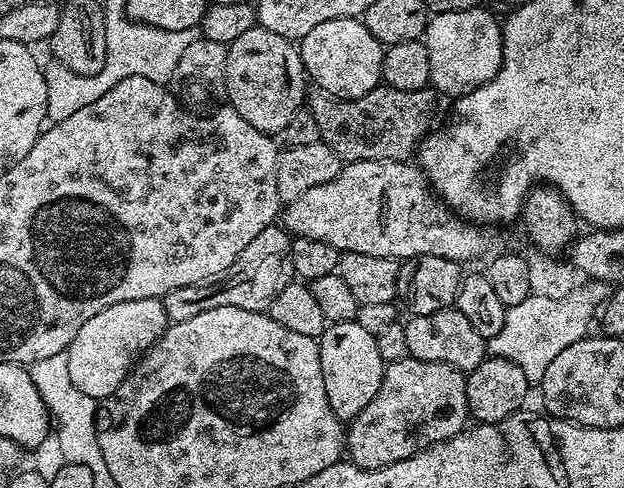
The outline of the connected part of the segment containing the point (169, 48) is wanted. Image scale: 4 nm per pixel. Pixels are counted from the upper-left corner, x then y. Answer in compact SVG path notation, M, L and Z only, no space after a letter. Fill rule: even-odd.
M128 23L125 29L120 29L111 34L106 43L106 63L102 71L94 75L78 75L59 63L45 64L43 66L44 78L46 79L46 107L48 108L47 120L55 123L62 119L70 119L74 111L82 111L94 99L102 99L114 83L122 83L122 79L142 75L151 81L168 83L171 77L177 76L176 68L178 59L182 59L186 47L194 43L198 36L196 29L186 31L162 31L158 27L149 25L137 25Z

